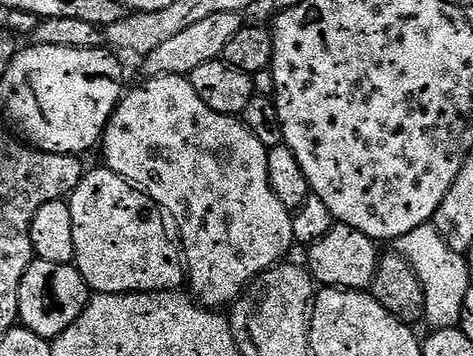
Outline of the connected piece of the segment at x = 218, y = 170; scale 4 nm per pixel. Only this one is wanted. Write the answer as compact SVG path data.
M156 74L147 77L146 82L139 84L135 90L127 89L122 95L122 101L118 103L114 109L114 115L110 117L110 122L106 126L106 131L100 139L100 151L102 150L102 158L105 169L116 172L124 180L128 180L133 186L137 186L139 190L144 190L147 196L158 203L163 211L178 214L178 230L182 234L186 234L186 250L184 246L184 265L188 275L188 290L191 295L201 305L207 308L226 308L237 302L239 296L249 287L255 278L263 277L267 272L275 269L274 265L296 246L294 240L294 214L288 208L284 208L284 204L280 204L280 196L276 196L276 192L272 188L272 184L268 180L268 156L266 155L267 146L258 139L255 134L250 138L248 144L248 152L240 150L240 158L234 158L234 154L226 154L226 148L218 148L218 142L206 142L206 150L202 148L202 158L192 158L192 154L188 150L182 148L190 148L192 144L184 144L184 106L192 106L196 114L206 114L204 108L208 108L208 104L204 104L204 100L194 100L196 97L196 88L192 88L189 77L185 74Z

